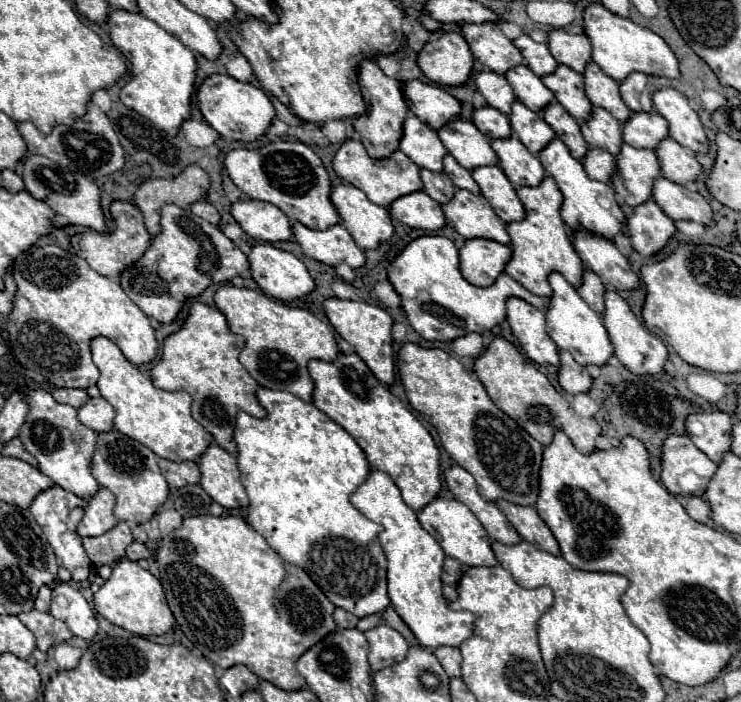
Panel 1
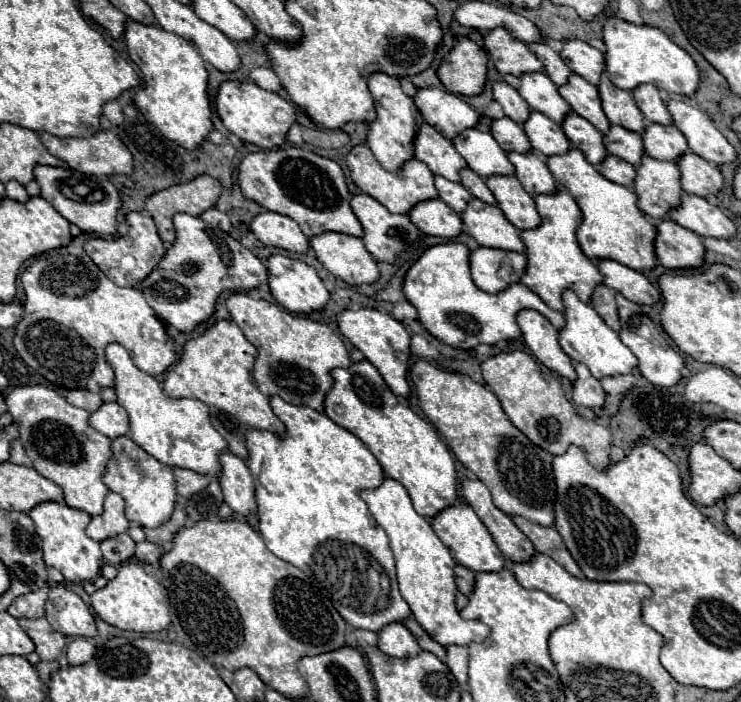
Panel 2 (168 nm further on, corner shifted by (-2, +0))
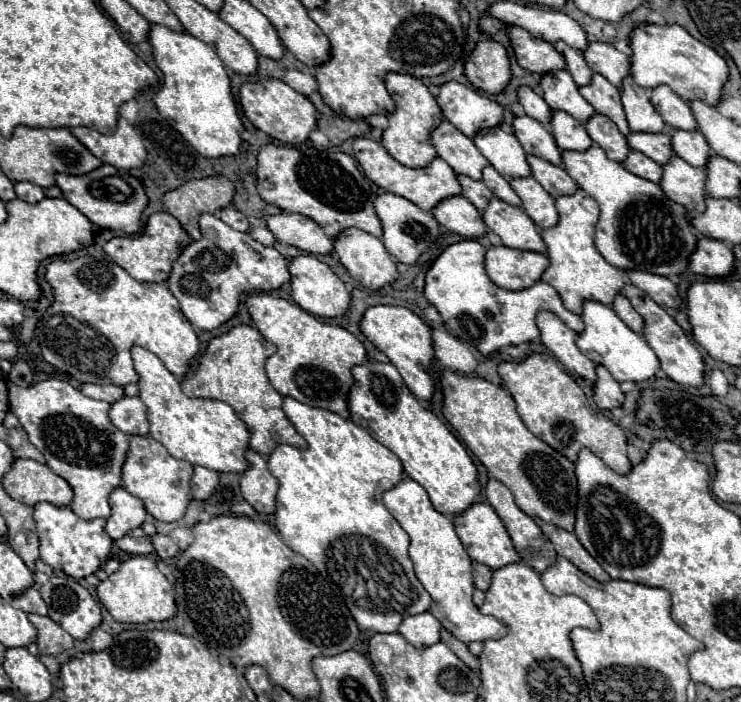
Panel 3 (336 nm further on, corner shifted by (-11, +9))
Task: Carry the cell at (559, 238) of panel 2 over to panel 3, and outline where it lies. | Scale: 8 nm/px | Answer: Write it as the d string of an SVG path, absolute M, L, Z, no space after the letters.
M578 189L574 195L564 195L556 199L556 209L560 215L558 225L546 229L542 239L548 247L550 267L544 271L542 281L552 285L562 297L568 311L580 315L584 301L598 301L604 305L612 305L614 297L622 291L626 277L624 271L612 267L594 245L594 225L598 221L600 209L598 203Z

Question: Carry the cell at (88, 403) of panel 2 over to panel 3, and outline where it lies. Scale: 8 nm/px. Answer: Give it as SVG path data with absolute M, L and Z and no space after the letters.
M86 383L86 385L82 385L82 393L92 397L92 399L102 399L106 403L116 403L124 397L124 389L118 387L118 385L92 385L92 383Z

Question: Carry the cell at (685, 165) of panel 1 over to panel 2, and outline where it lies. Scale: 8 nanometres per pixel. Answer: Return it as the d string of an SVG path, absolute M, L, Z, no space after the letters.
M685 152L677 158L677 168L681 172L681 188L687 194L707 196L717 194L723 186L723 176L717 164L703 160L693 152Z

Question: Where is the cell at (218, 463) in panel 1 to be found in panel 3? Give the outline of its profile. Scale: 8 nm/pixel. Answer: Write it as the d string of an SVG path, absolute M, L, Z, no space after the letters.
M248 449L246 459L252 467L242 473L240 477L240 491L244 499L258 511L272 515L276 511L276 493L278 493L278 479L270 473L266 465L266 457Z

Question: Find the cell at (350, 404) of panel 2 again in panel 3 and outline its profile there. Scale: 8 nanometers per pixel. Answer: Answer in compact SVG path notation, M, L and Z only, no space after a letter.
M392 363L356 365L352 375L354 385L348 395L350 419L400 457L406 475L428 491L436 511L448 517L464 513L480 495L478 469L466 447L432 411L422 407Z

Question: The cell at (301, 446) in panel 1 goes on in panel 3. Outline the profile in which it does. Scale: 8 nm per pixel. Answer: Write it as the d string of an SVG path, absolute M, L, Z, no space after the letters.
M284 397L284 413L290 417L298 433L306 439L306 449L278 445L268 457L268 469L280 481L276 495L276 529L284 543L304 555L312 565L326 565L332 581L342 589L344 603L362 629L374 633L394 633L408 615L418 615L430 609L432 597L418 581L408 557L410 537L382 503L382 493L404 479L400 459L366 429L342 419L326 409L308 407L292 397Z

